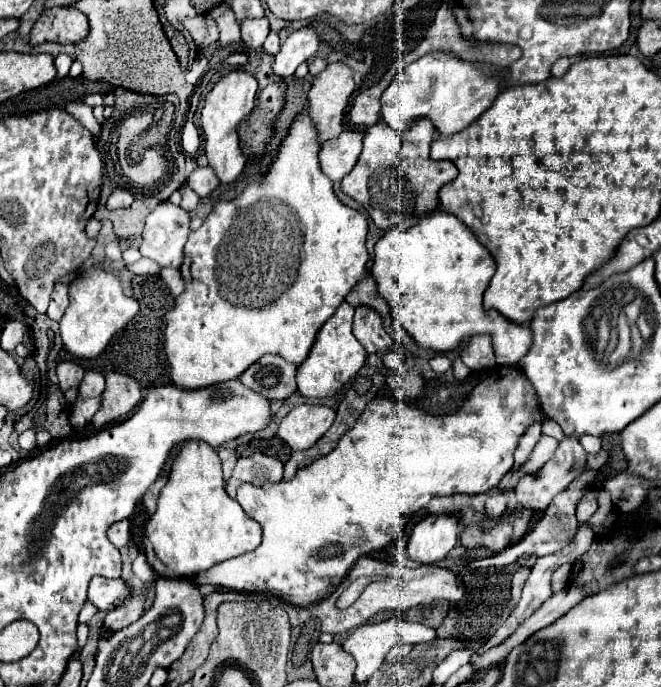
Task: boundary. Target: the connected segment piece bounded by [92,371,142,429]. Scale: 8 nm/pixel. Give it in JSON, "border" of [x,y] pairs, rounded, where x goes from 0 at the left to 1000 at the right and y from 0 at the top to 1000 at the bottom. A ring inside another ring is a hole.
{"border":[[[160,543],[160,566],[154,572],[151,595],[139,607],[139,619],[145,624],[154,624],[166,616],[175,616],[179,610],[188,610],[215,581],[212,560],[185,543]]]}

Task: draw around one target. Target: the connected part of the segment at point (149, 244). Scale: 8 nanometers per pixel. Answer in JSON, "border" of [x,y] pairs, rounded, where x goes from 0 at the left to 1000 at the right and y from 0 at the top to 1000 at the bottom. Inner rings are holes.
{"border":[[[245,293],[221,316],[212,368],[233,377],[242,389],[272,389],[284,339],[287,310],[257,293]]]}

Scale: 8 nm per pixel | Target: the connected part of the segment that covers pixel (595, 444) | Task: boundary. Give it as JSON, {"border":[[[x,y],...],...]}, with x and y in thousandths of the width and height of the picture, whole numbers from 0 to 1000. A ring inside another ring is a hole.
{"border":[[[884,633],[884,639],[877,639],[877,648],[884,651],[884,656],[890,659],[890,662],[902,662],[905,656],[908,656],[908,651],[911,651],[911,639],[896,639],[896,633]]]}

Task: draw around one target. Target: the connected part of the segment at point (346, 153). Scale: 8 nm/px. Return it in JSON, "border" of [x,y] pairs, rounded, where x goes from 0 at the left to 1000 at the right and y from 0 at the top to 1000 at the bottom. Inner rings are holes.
{"border":[[[520,191],[487,208],[484,243],[493,258],[502,263],[517,263],[533,249],[548,220],[548,199],[551,197],[545,191]]]}

